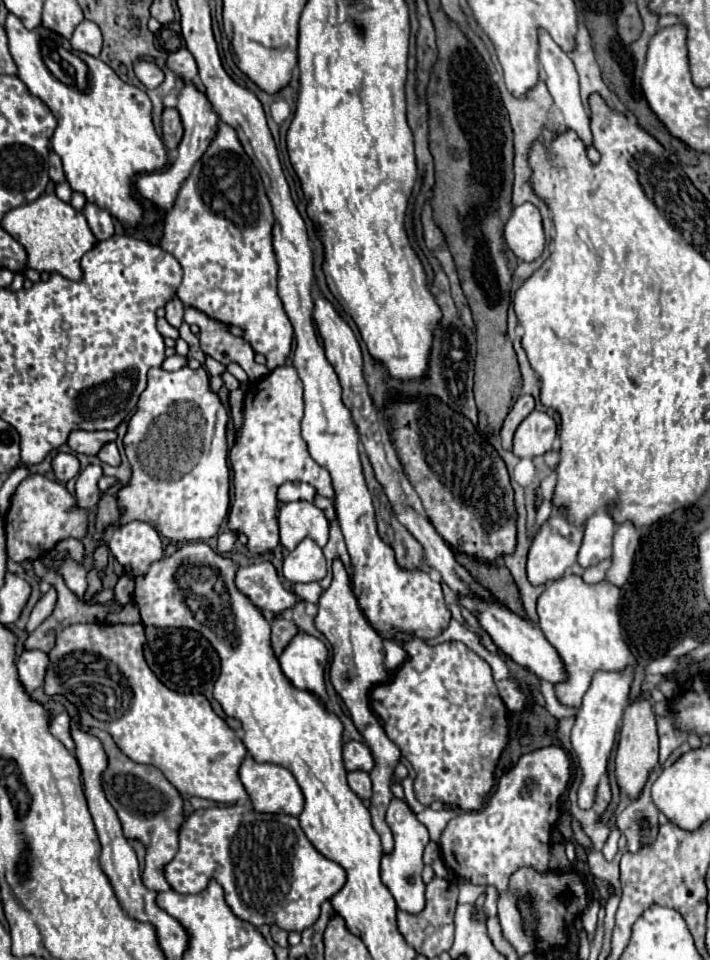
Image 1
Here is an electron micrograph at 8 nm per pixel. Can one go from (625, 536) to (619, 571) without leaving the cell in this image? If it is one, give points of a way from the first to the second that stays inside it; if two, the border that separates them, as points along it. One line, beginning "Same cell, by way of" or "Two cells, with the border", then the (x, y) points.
Same cell, by way of (622, 554)

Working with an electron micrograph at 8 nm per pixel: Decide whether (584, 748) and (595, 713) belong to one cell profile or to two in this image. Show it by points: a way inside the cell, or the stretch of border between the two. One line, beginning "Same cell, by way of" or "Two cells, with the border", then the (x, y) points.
Same cell, by way of (586, 730)

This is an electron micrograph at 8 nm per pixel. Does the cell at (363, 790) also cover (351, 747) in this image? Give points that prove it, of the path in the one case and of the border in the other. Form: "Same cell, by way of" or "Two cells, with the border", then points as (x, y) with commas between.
Two cells, with the border (348, 773), (350, 771), (355, 770), (364, 770), (365, 772), (370, 773)

